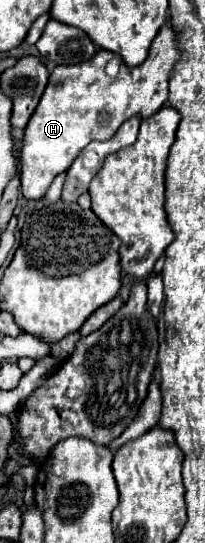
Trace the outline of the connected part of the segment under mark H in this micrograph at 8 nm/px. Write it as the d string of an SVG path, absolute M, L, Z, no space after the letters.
M170 21L152 41L150 55L142 65L126 67L122 63L120 73L116 77L108 77L104 67L110 57L110 51L100 49L86 63L58 65L50 73L42 101L38 103L34 117L26 123L22 147L18 151L20 189L26 199L40 199L48 191L54 177L68 171L72 161L90 141L108 141L126 119L138 113L142 117L150 117L166 103L168 75L172 65L178 61L176 33Z

